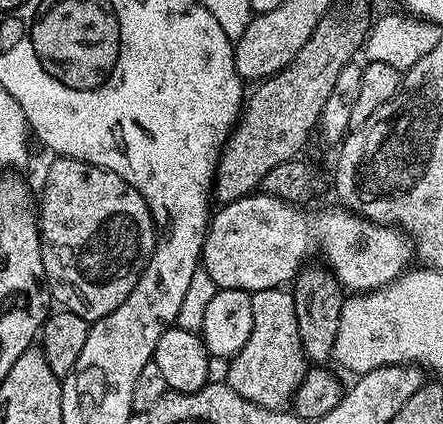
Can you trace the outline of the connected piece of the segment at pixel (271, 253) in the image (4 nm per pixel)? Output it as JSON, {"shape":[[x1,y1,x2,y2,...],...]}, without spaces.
{"shape":[[265,193,245,195,231,203,223,203,213,212,207,226,201,268,212,277,219,289,240,289,253,293,273,287,285,288,309,260,306,258,315,251,326,258,325,266,333,271,347,292,379,291,381,287,397,281,411,266,410,258,413,260,416,255,416,247,409,234,396,227,387,227,385,223,374,223,341,205,333,206,323,211,306,212,301,206,285,203]]}

